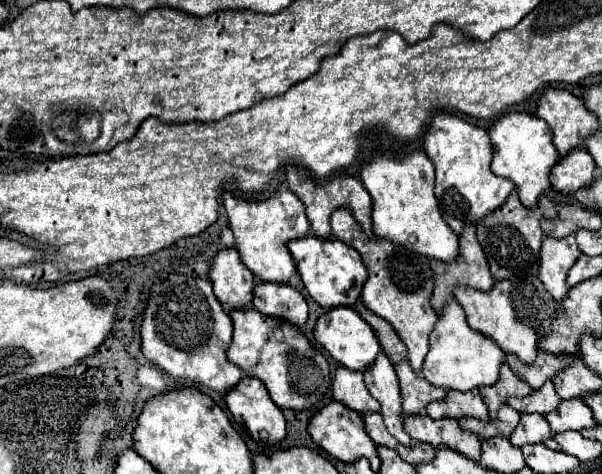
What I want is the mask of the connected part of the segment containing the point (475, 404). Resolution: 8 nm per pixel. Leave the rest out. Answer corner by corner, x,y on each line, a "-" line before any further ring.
449,391
445,401
435,401
431,403
425,413
431,419
443,419
443,417
451,417
451,419
461,419
461,417
473,417
479,419
483,423
489,421
487,417
487,407
479,395
479,391

